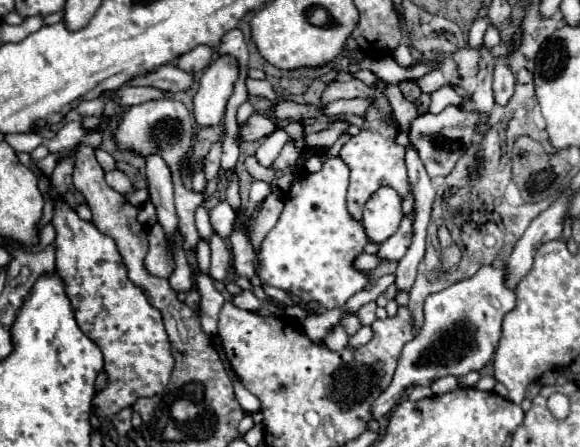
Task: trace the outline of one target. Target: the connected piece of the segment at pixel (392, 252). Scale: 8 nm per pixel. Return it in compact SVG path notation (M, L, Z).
M415 212L407 214L401 224L399 224L399 230L387 238L383 242L383 246L379 248L379 256L385 258L385 260L401 260L405 254L407 254L407 248L411 246L411 224L415 220Z

